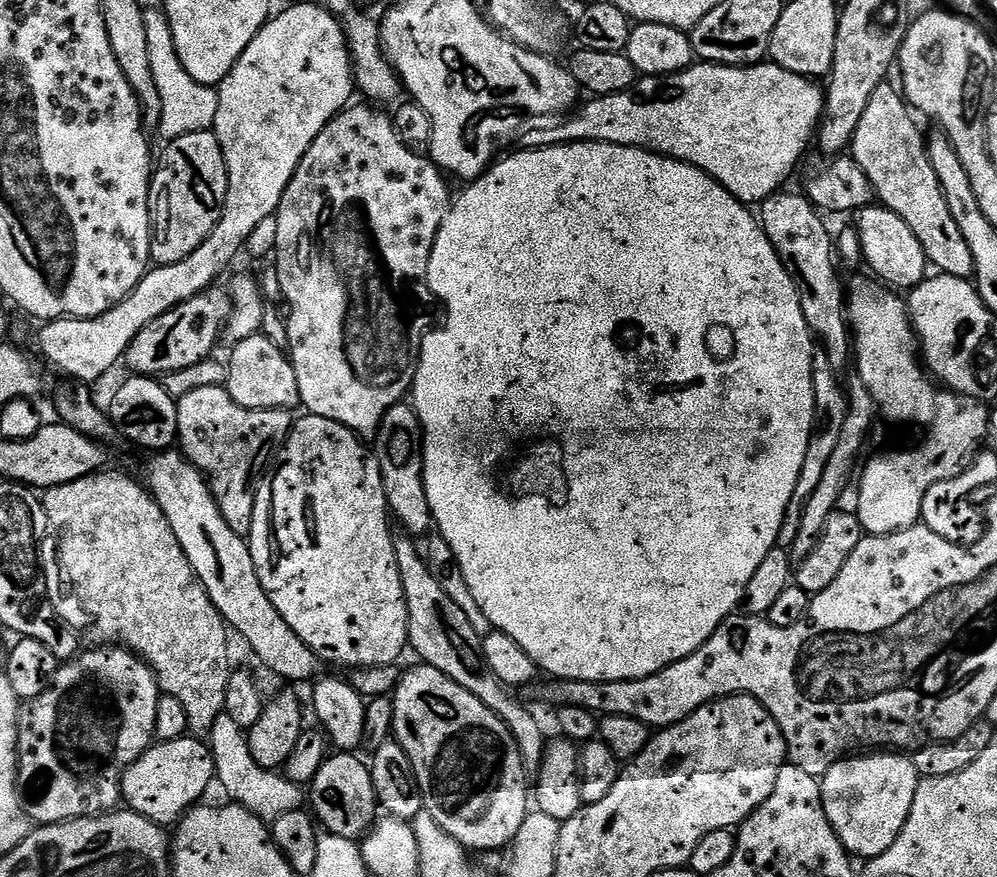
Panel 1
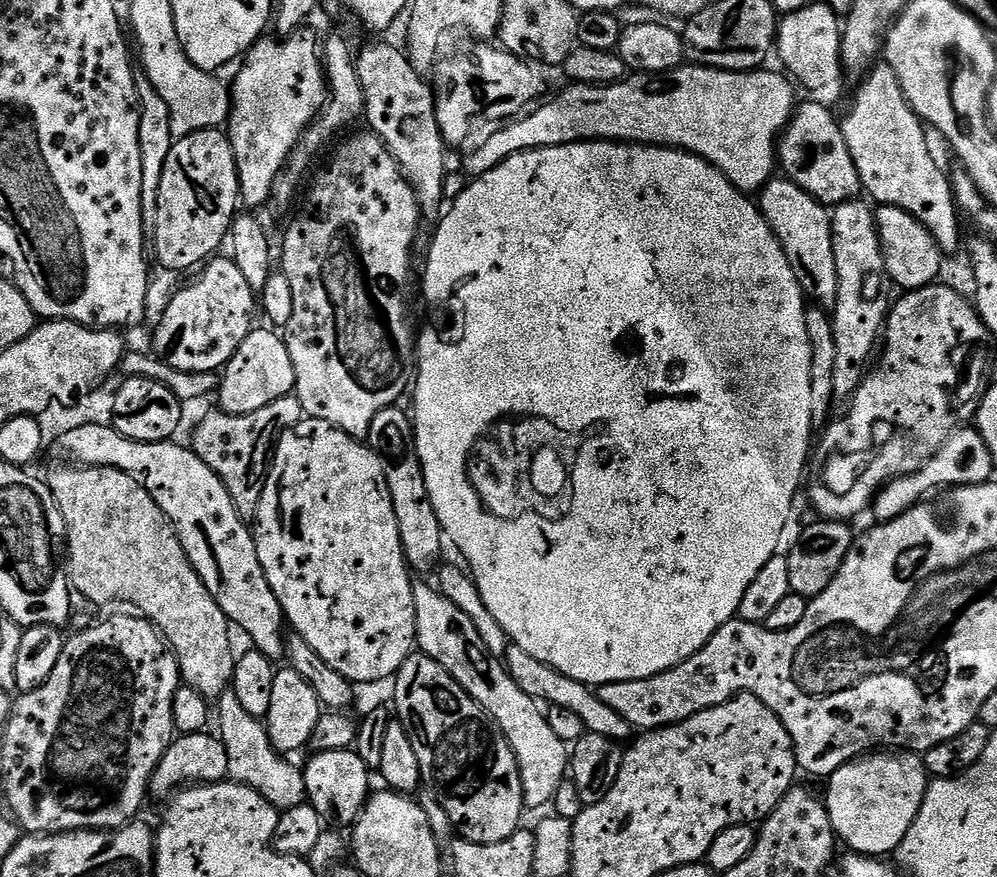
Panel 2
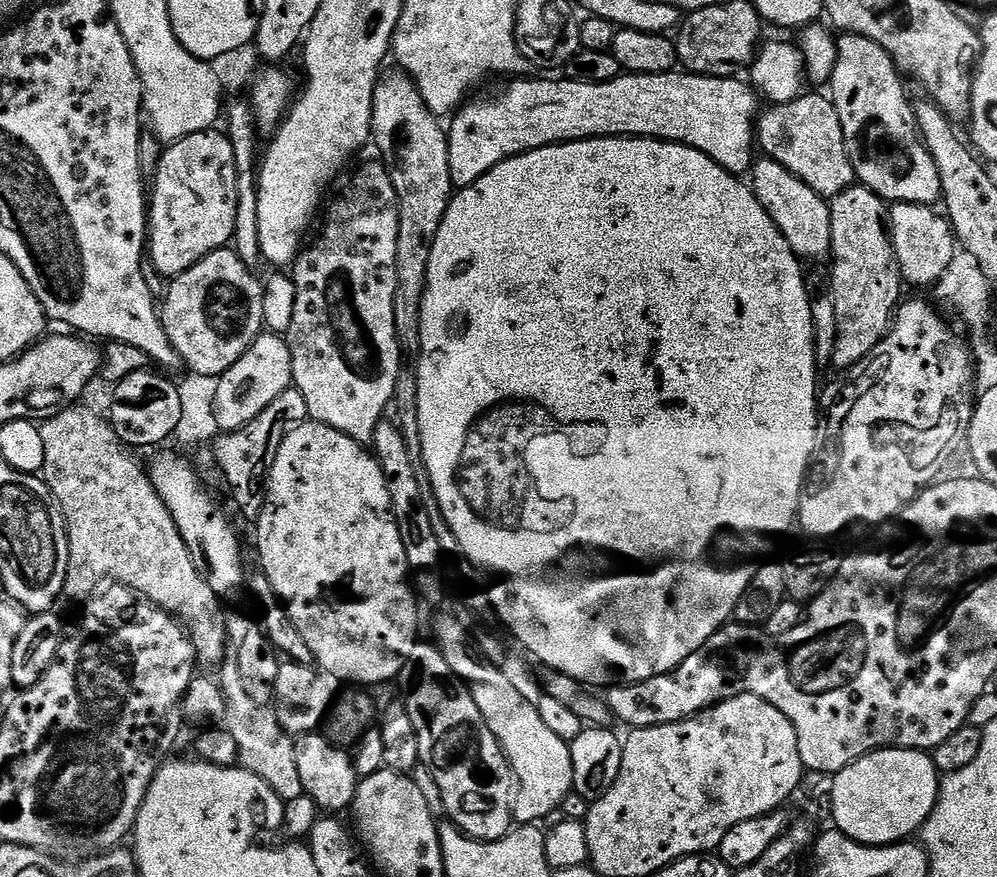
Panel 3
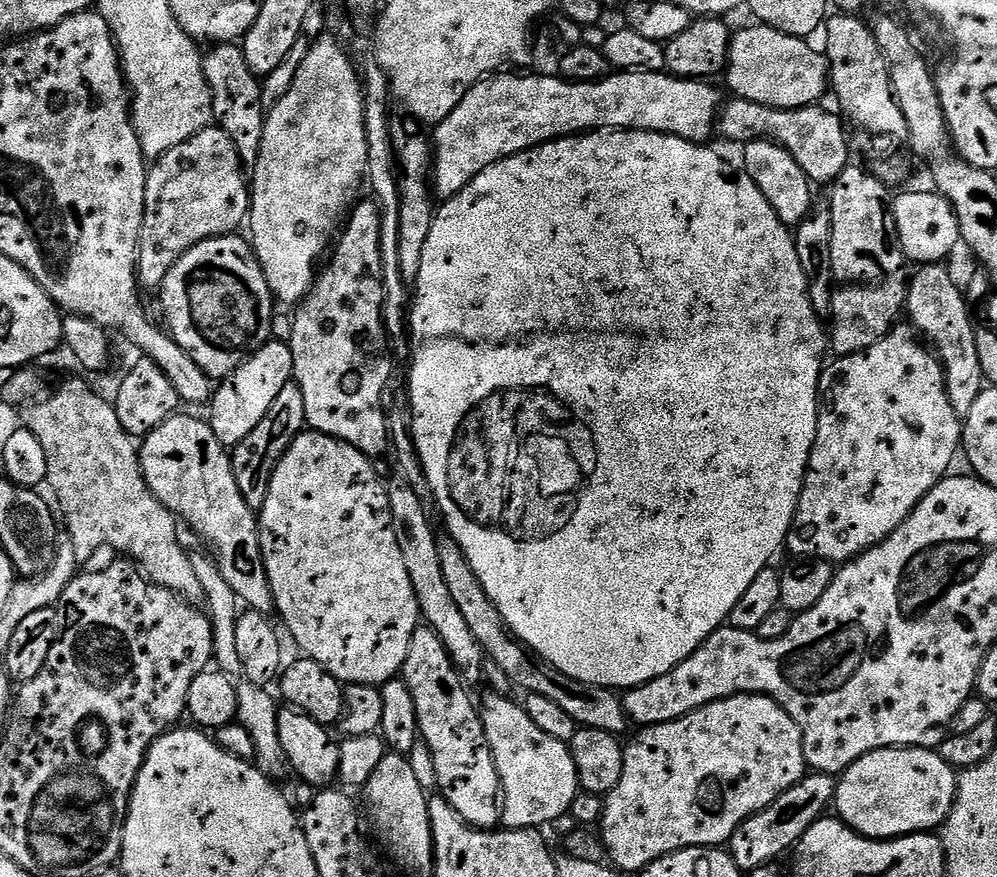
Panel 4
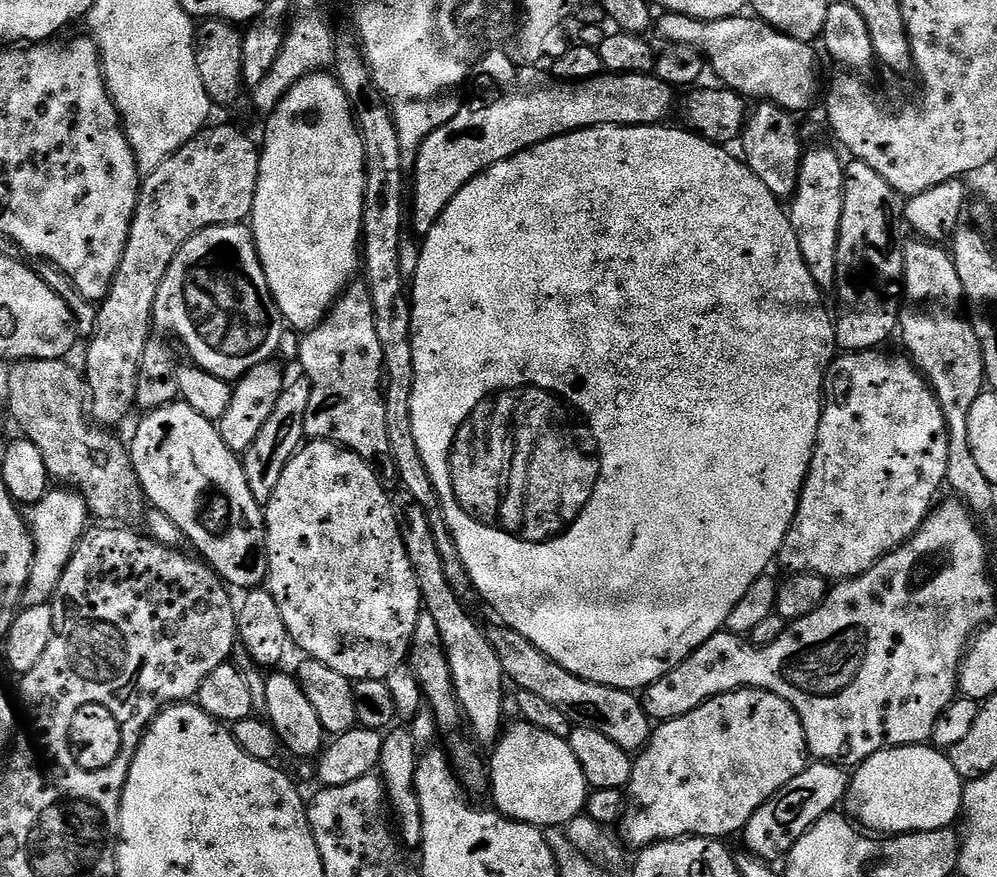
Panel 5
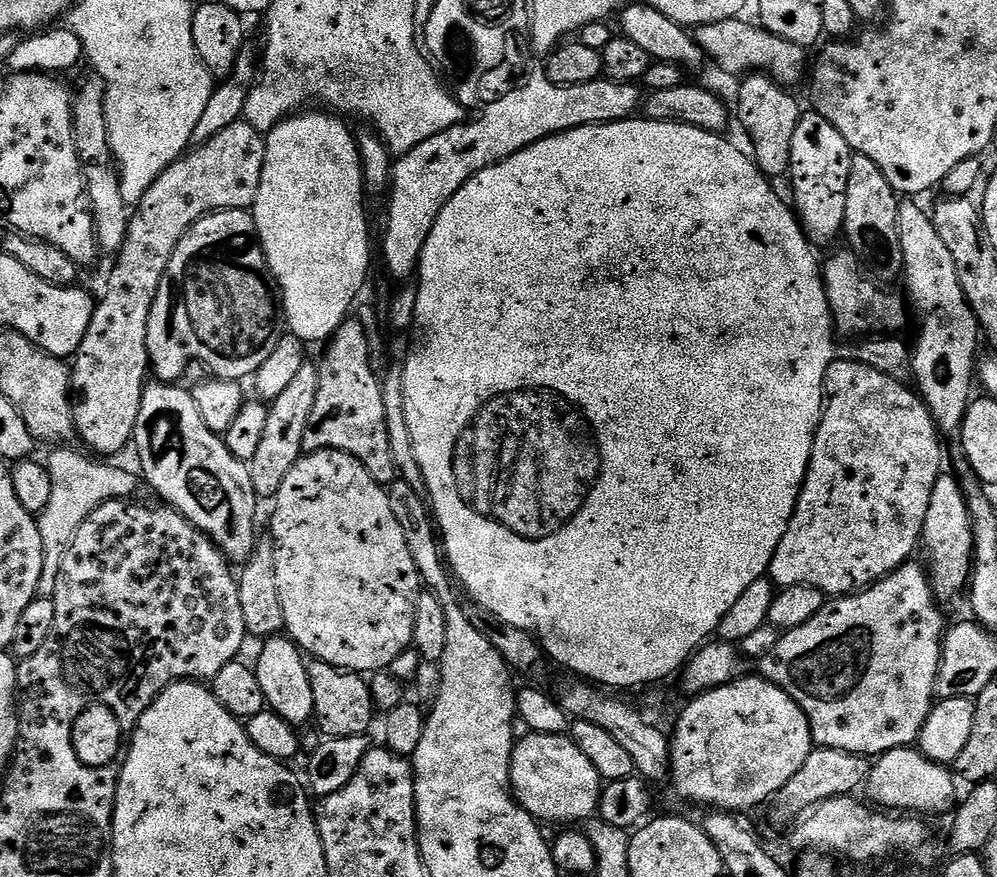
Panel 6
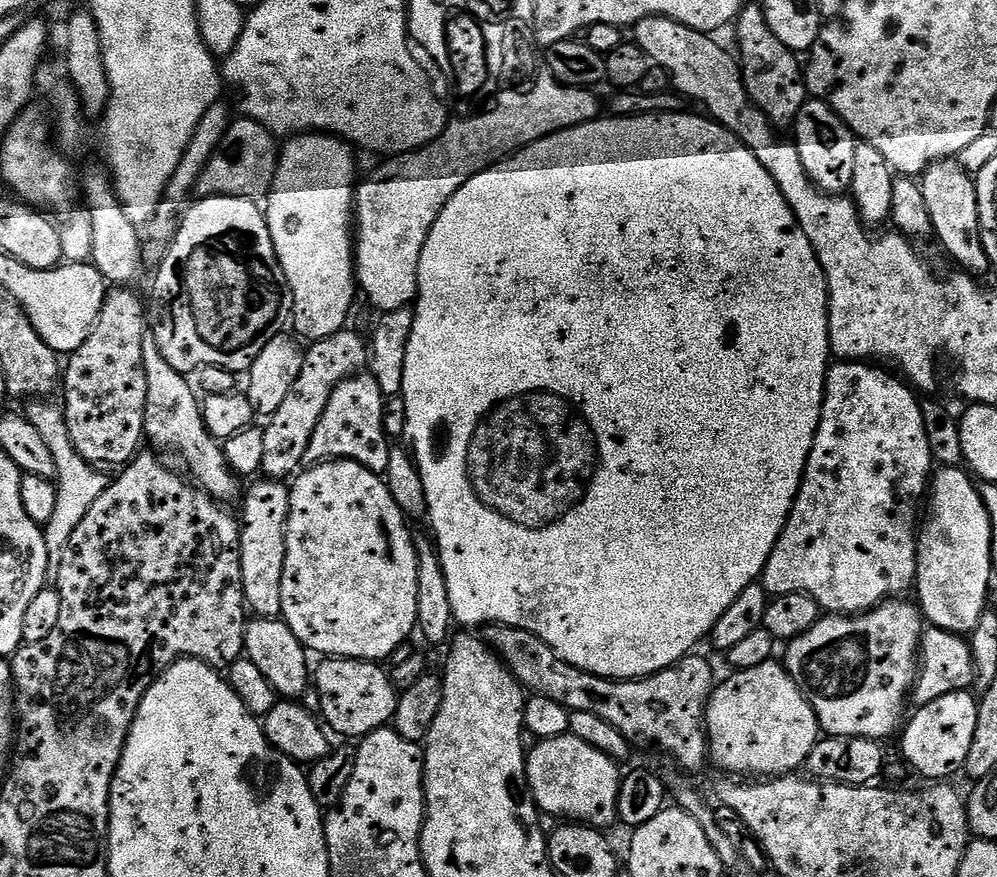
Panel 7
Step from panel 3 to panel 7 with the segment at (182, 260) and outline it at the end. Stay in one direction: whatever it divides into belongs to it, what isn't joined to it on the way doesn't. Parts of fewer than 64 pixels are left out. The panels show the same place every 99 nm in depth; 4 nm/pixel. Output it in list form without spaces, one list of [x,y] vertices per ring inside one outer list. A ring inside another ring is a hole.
[[[251,118],[233,119],[222,138],[220,148],[212,155],[210,162],[202,170],[196,183],[195,195],[206,196],[246,196],[255,197],[256,191],[267,193],[272,187],[278,159],[278,140],[266,126]],[[116,286],[109,291],[90,338],[67,357],[62,372],[64,421],[74,450],[87,464],[127,465],[141,451],[140,440],[142,444],[145,439],[146,370],[142,338],[146,304],[132,290]]]

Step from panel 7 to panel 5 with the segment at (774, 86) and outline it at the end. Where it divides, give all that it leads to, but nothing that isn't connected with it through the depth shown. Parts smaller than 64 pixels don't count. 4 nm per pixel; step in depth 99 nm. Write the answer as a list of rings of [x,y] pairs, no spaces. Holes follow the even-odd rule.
[[[767,102],[757,103],[749,111],[744,130],[738,141],[739,151],[748,169],[774,194],[776,199],[784,202],[794,195],[798,186],[798,170],[800,169],[800,132],[796,129],[797,118],[791,111]]]

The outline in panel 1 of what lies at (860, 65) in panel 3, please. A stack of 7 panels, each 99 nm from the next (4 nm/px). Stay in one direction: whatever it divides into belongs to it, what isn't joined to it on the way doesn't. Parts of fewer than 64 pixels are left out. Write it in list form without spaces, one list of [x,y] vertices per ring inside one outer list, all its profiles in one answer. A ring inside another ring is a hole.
[[[885,82],[874,90],[852,138],[850,155],[872,184],[875,199],[914,230],[929,265],[937,273],[968,280],[974,273],[970,246],[966,246],[966,238],[962,238],[962,230],[946,206],[938,174],[934,174],[928,157],[926,136],[924,140],[919,126],[908,117],[910,108],[903,95],[890,85]]]

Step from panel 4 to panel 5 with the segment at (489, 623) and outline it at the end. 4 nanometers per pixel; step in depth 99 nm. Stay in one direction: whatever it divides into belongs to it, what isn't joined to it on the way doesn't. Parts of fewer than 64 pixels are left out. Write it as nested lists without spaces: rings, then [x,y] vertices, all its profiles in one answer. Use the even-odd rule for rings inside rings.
[[[513,628],[487,629],[490,646],[494,646],[494,654],[498,654],[498,662],[502,662],[502,670],[509,681],[512,680],[521,692],[538,694],[545,702],[550,702],[556,709],[566,714],[568,721],[575,727],[590,726],[590,730],[599,730],[606,738],[614,738],[622,750],[630,754],[643,752],[648,739],[654,731],[653,721],[648,719],[641,697],[636,692],[627,692],[614,686],[602,686],[598,682],[590,682],[578,674],[570,674],[558,662],[554,662],[534,642],[522,638]]]

